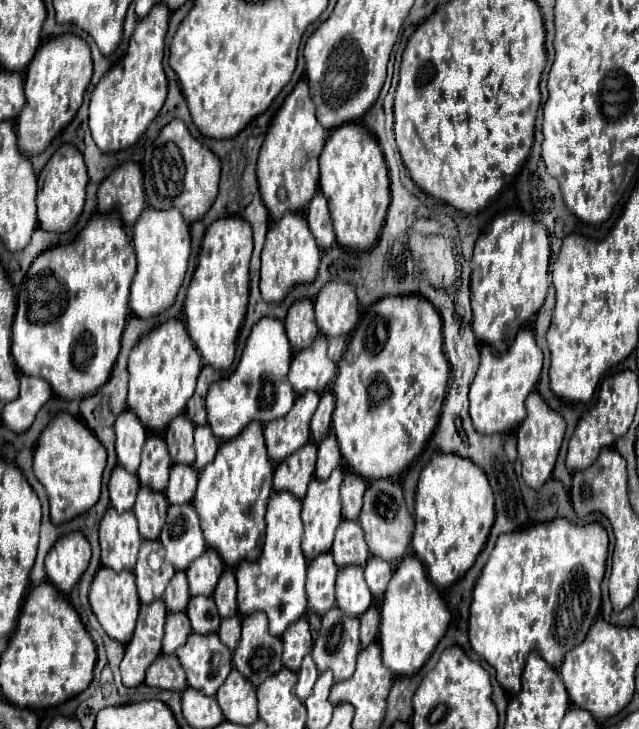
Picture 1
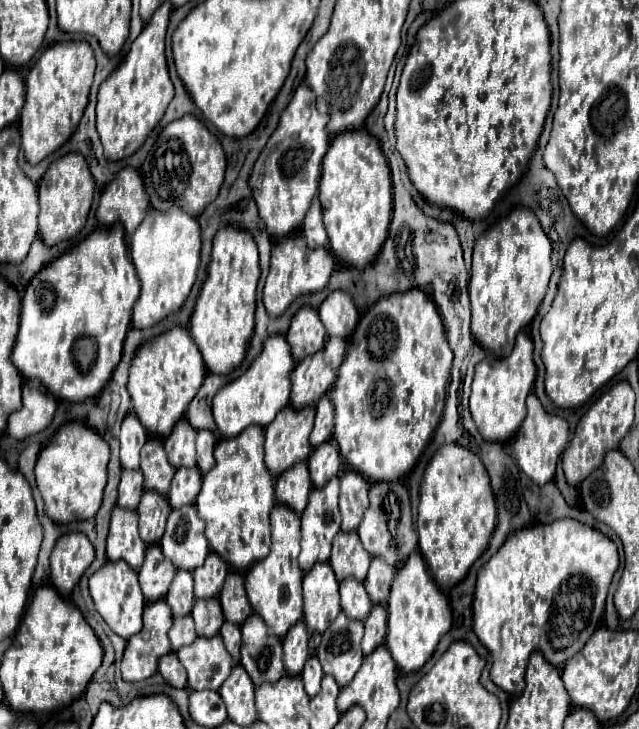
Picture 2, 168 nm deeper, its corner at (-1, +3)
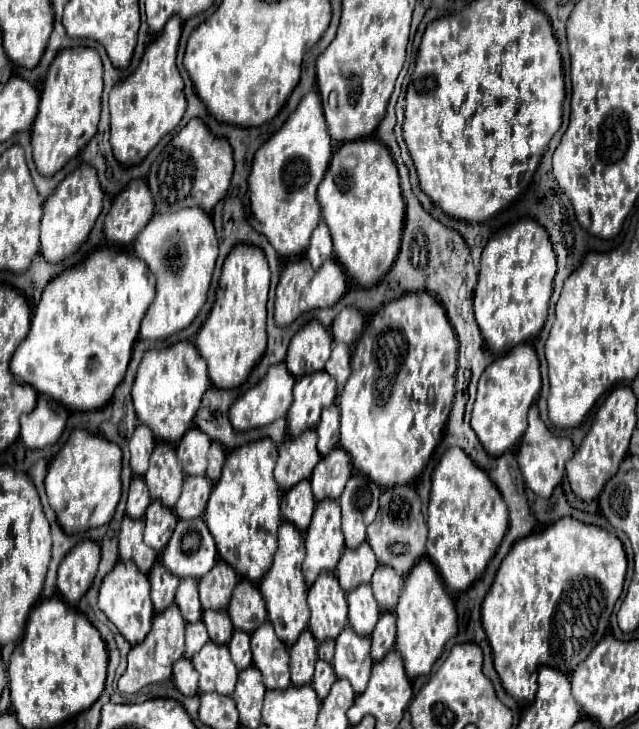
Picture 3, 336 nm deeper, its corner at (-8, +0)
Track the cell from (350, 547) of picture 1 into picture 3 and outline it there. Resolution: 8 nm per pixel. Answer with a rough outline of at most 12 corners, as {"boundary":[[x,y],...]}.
{"boundary":[[372,547],[344,549],[336,579],[348,593],[370,583],[378,567]]}

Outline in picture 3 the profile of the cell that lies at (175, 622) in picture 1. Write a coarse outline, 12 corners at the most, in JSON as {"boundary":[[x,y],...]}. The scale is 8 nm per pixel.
{"boundary":[[202,621],[186,625],[186,659],[208,641]]}

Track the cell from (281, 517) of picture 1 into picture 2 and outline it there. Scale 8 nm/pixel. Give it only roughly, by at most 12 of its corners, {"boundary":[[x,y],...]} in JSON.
{"boundary":[[271,510],[273,544],[245,572],[245,592],[283,638],[303,616],[301,520]]}

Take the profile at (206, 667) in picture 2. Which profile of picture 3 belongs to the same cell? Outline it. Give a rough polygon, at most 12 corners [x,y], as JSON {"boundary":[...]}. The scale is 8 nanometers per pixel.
{"boundary":[[208,641],[192,659],[202,693],[232,695],[238,669]]}

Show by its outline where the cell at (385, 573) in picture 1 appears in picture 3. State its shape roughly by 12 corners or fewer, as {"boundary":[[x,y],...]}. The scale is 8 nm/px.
{"boundary":[[386,565],[372,577],[382,611],[392,611],[402,591],[402,577]]}

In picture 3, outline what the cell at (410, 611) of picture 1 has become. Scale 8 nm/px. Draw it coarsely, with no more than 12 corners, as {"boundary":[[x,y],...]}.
{"boundary":[[436,567],[408,573],[396,647],[410,679],[428,675],[458,631]]}

